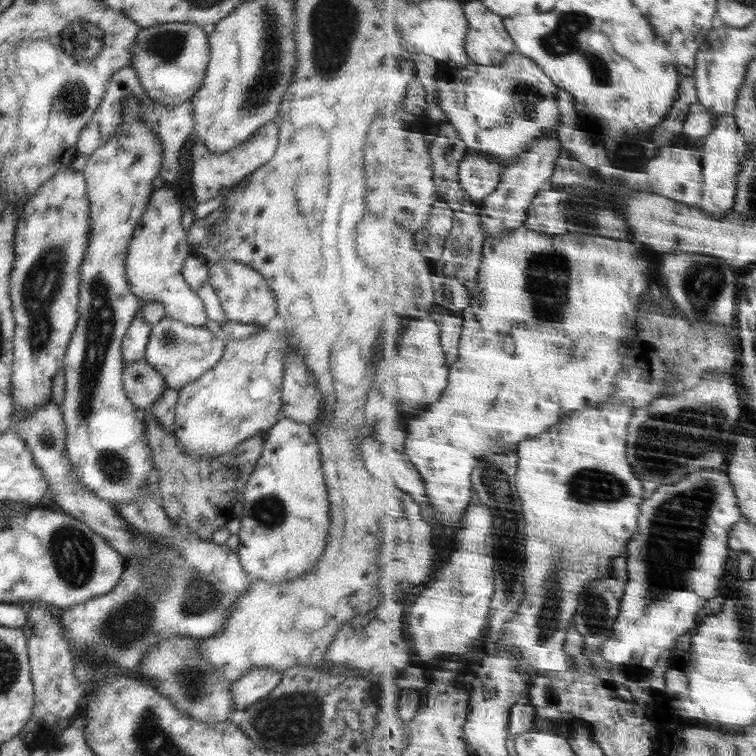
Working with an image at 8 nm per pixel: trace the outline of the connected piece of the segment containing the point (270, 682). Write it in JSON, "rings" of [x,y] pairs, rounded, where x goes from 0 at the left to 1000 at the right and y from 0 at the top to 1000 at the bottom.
{"rings":[[[336,882],[327,886],[311,903],[306,905],[307,929],[313,939],[339,931],[354,921],[368,903],[374,890],[352,882]]]}

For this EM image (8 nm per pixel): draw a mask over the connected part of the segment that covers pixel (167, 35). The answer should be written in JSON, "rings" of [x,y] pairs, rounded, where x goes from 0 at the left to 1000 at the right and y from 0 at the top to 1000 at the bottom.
{"rings":[[[253,29],[214,30],[183,41],[171,87],[180,93],[188,115],[204,135],[212,140],[235,140],[266,116],[276,85],[274,48],[267,34]]]}

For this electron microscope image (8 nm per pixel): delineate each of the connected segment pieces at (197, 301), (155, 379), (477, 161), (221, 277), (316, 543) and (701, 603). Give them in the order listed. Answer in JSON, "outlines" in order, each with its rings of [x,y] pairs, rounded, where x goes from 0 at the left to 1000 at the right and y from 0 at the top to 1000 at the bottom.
{"outlines":[[[[220,245],[201,255],[169,324],[167,368],[175,386],[188,402],[198,398],[214,401],[218,405],[220,419],[247,430],[265,431],[275,423],[267,396],[241,366],[243,345],[254,336],[247,306],[239,295],[242,276],[242,270],[233,262],[229,247],[225,250]]],[[[192,475],[167,479],[161,500],[167,524],[184,544],[196,542],[221,515],[216,497]]],[[[623,200],[620,204],[610,217],[610,242],[639,276],[644,262],[659,251],[669,222],[655,212],[651,214],[649,206],[642,202]]],[[[311,344],[275,345],[272,374],[288,390],[300,423],[320,429],[352,430],[366,417],[366,394],[349,366],[335,354]]],[[[372,549],[354,570],[349,595],[329,634],[320,651],[319,696],[313,705],[317,722],[312,733],[317,747],[335,766],[343,765],[360,772],[384,770],[405,759],[426,737],[438,692],[423,595],[411,566]]],[[[958,622],[918,624],[894,643],[874,644],[868,655],[849,665],[848,673],[845,704],[837,709],[828,731],[833,767],[823,795],[821,813],[811,831],[811,840],[798,852],[794,866],[812,878],[858,885],[870,878],[873,868],[886,860],[901,841],[914,839],[913,833],[923,825],[921,810],[926,810],[943,792],[931,788],[952,786],[952,770],[966,735],[966,705],[974,692],[987,685],[979,675],[979,661],[966,630]]]]}

